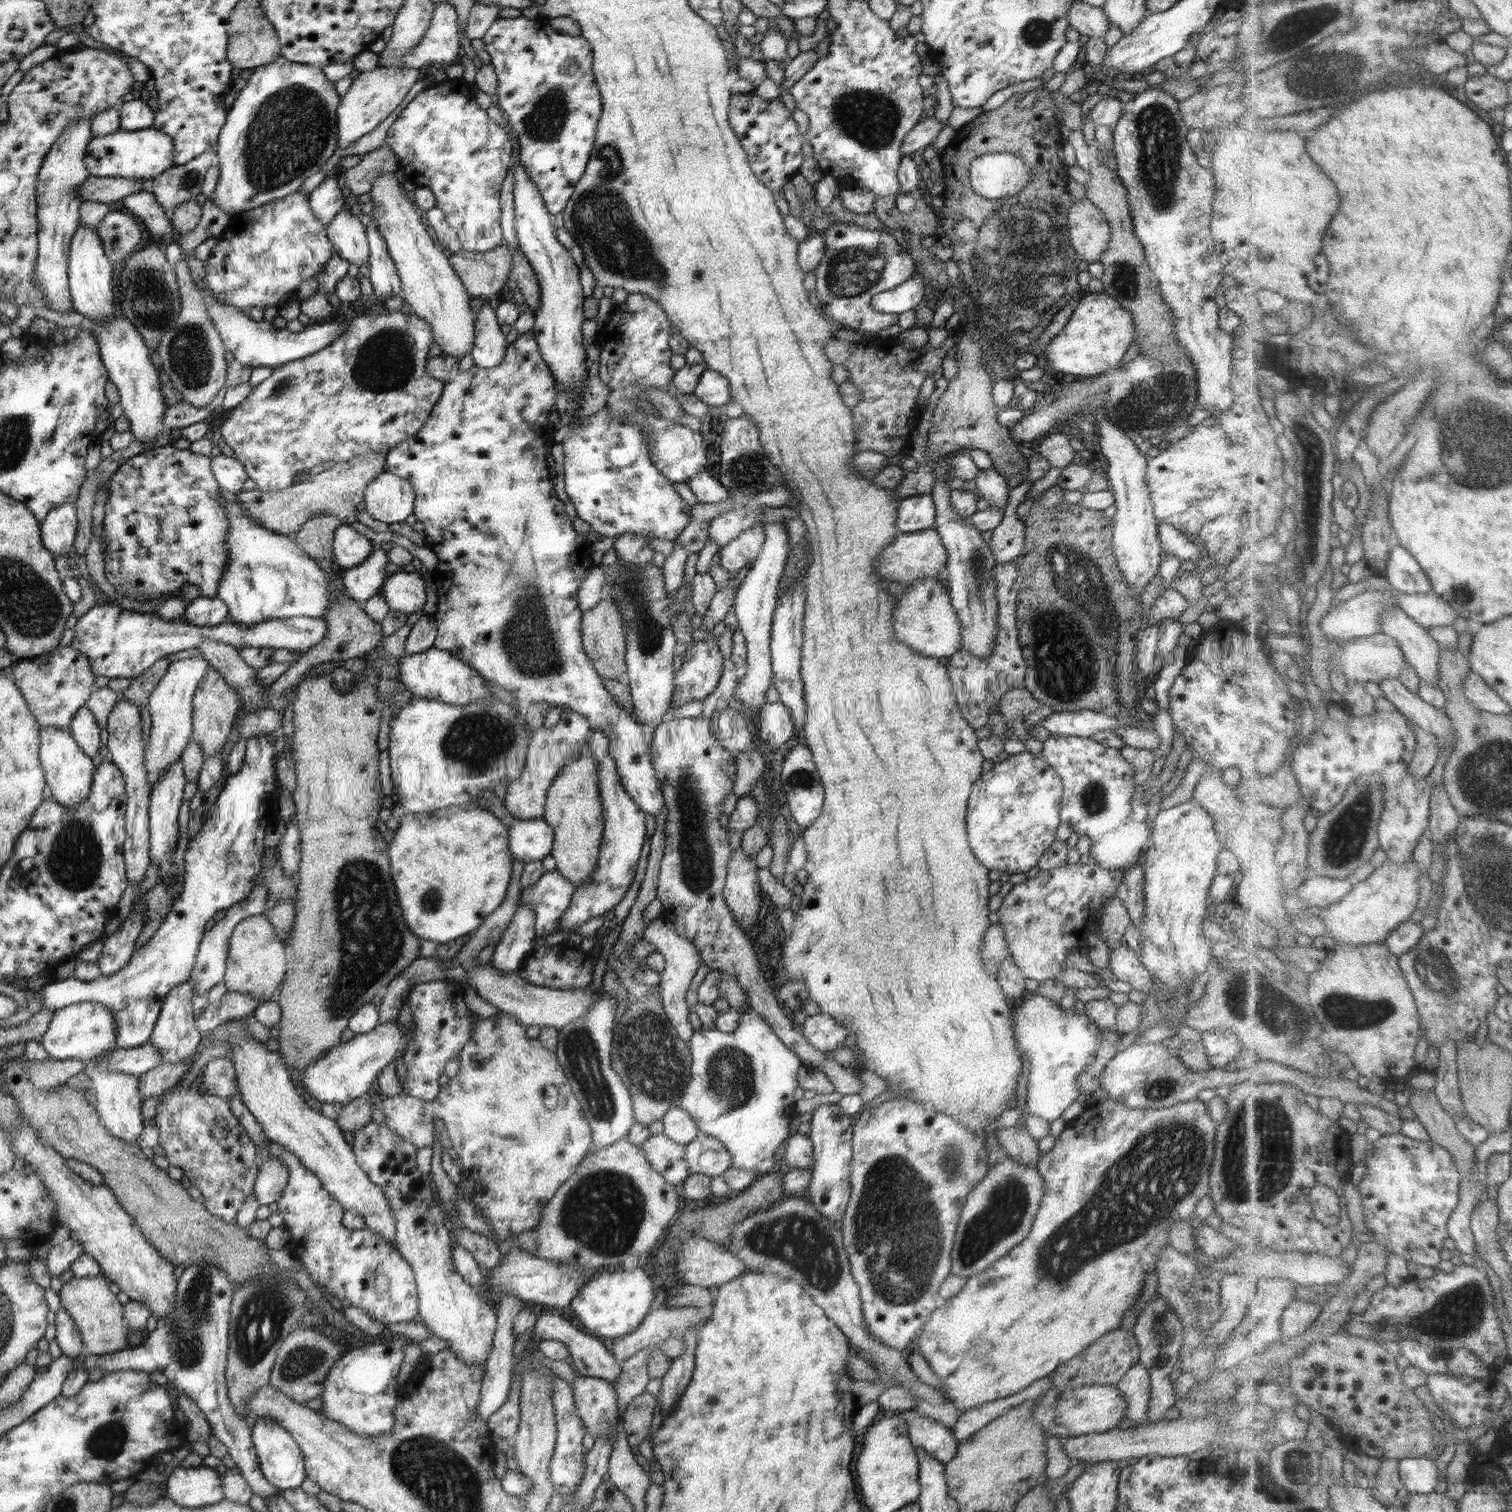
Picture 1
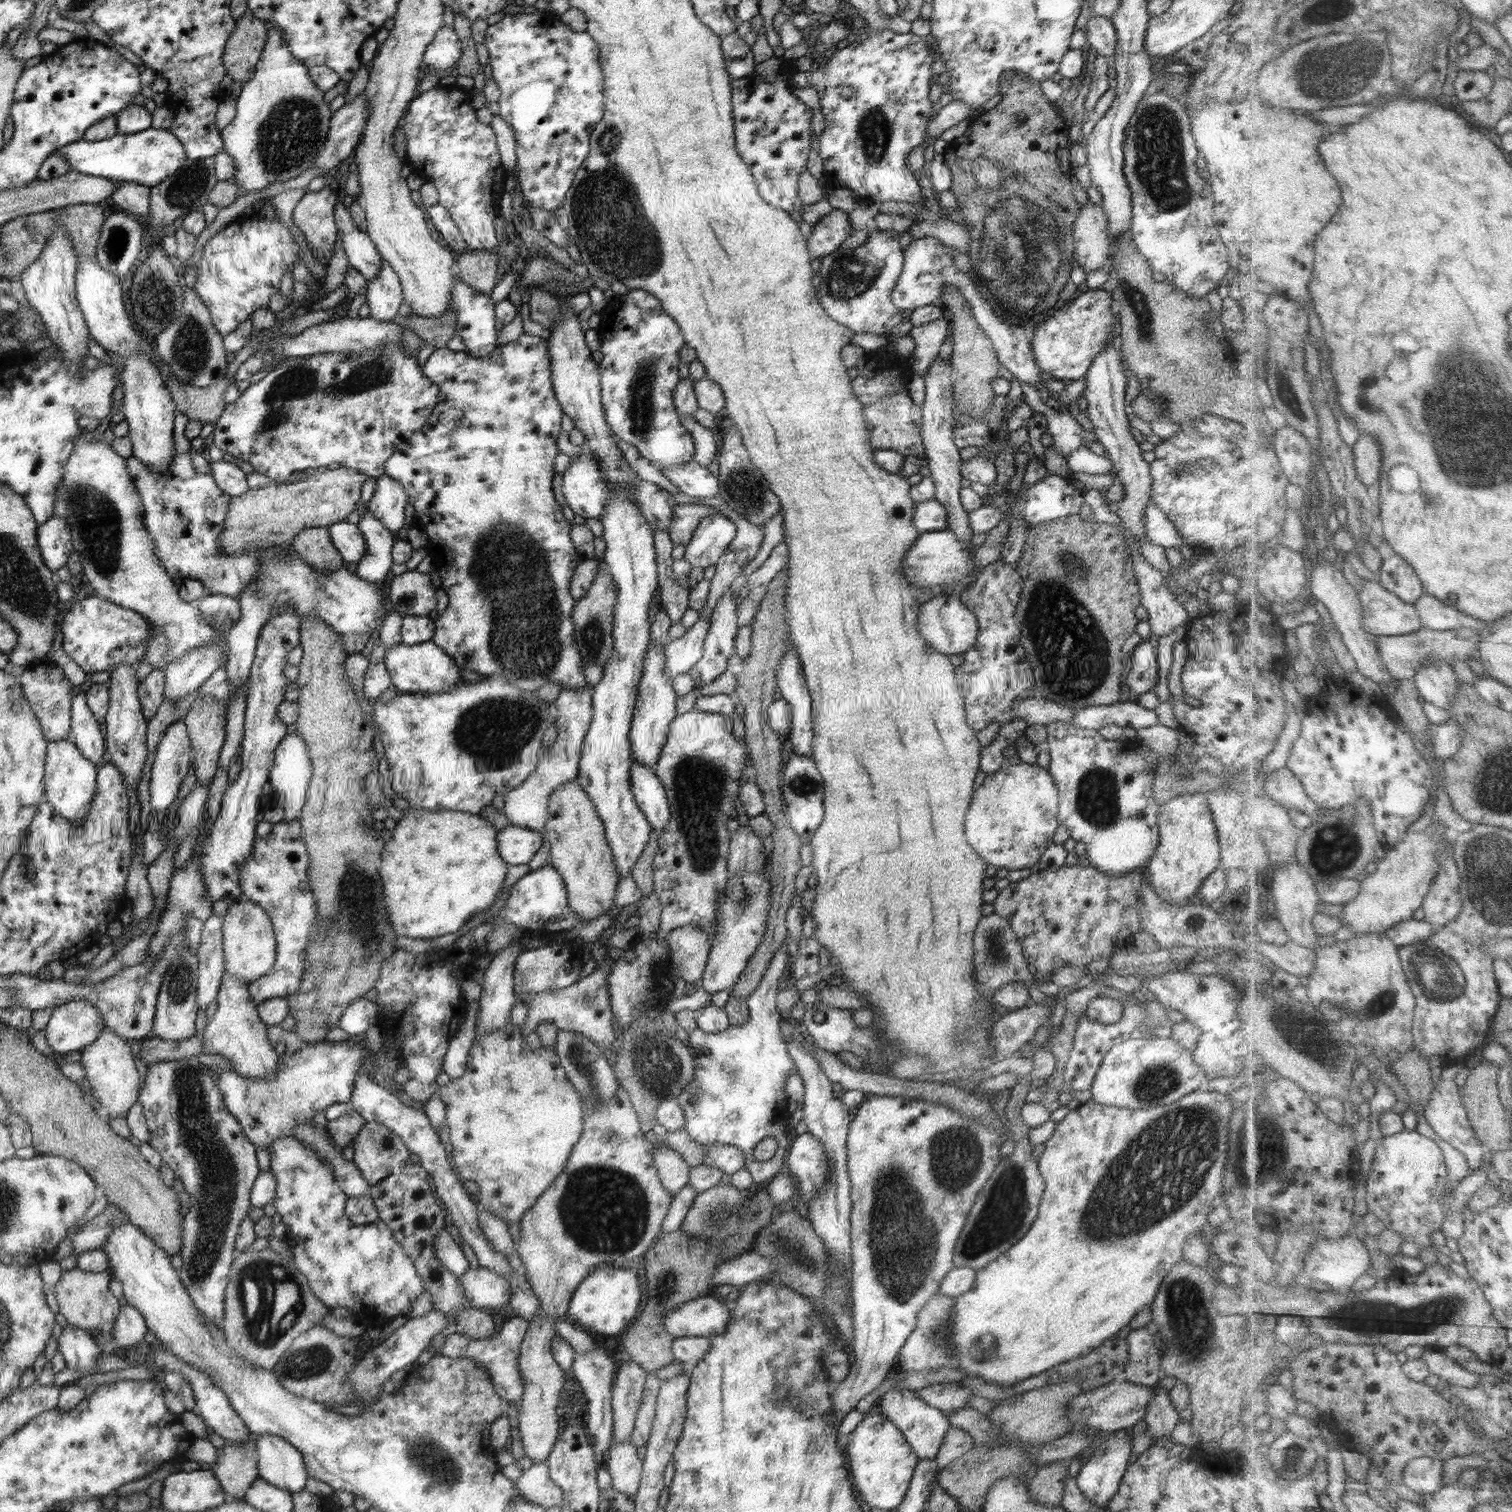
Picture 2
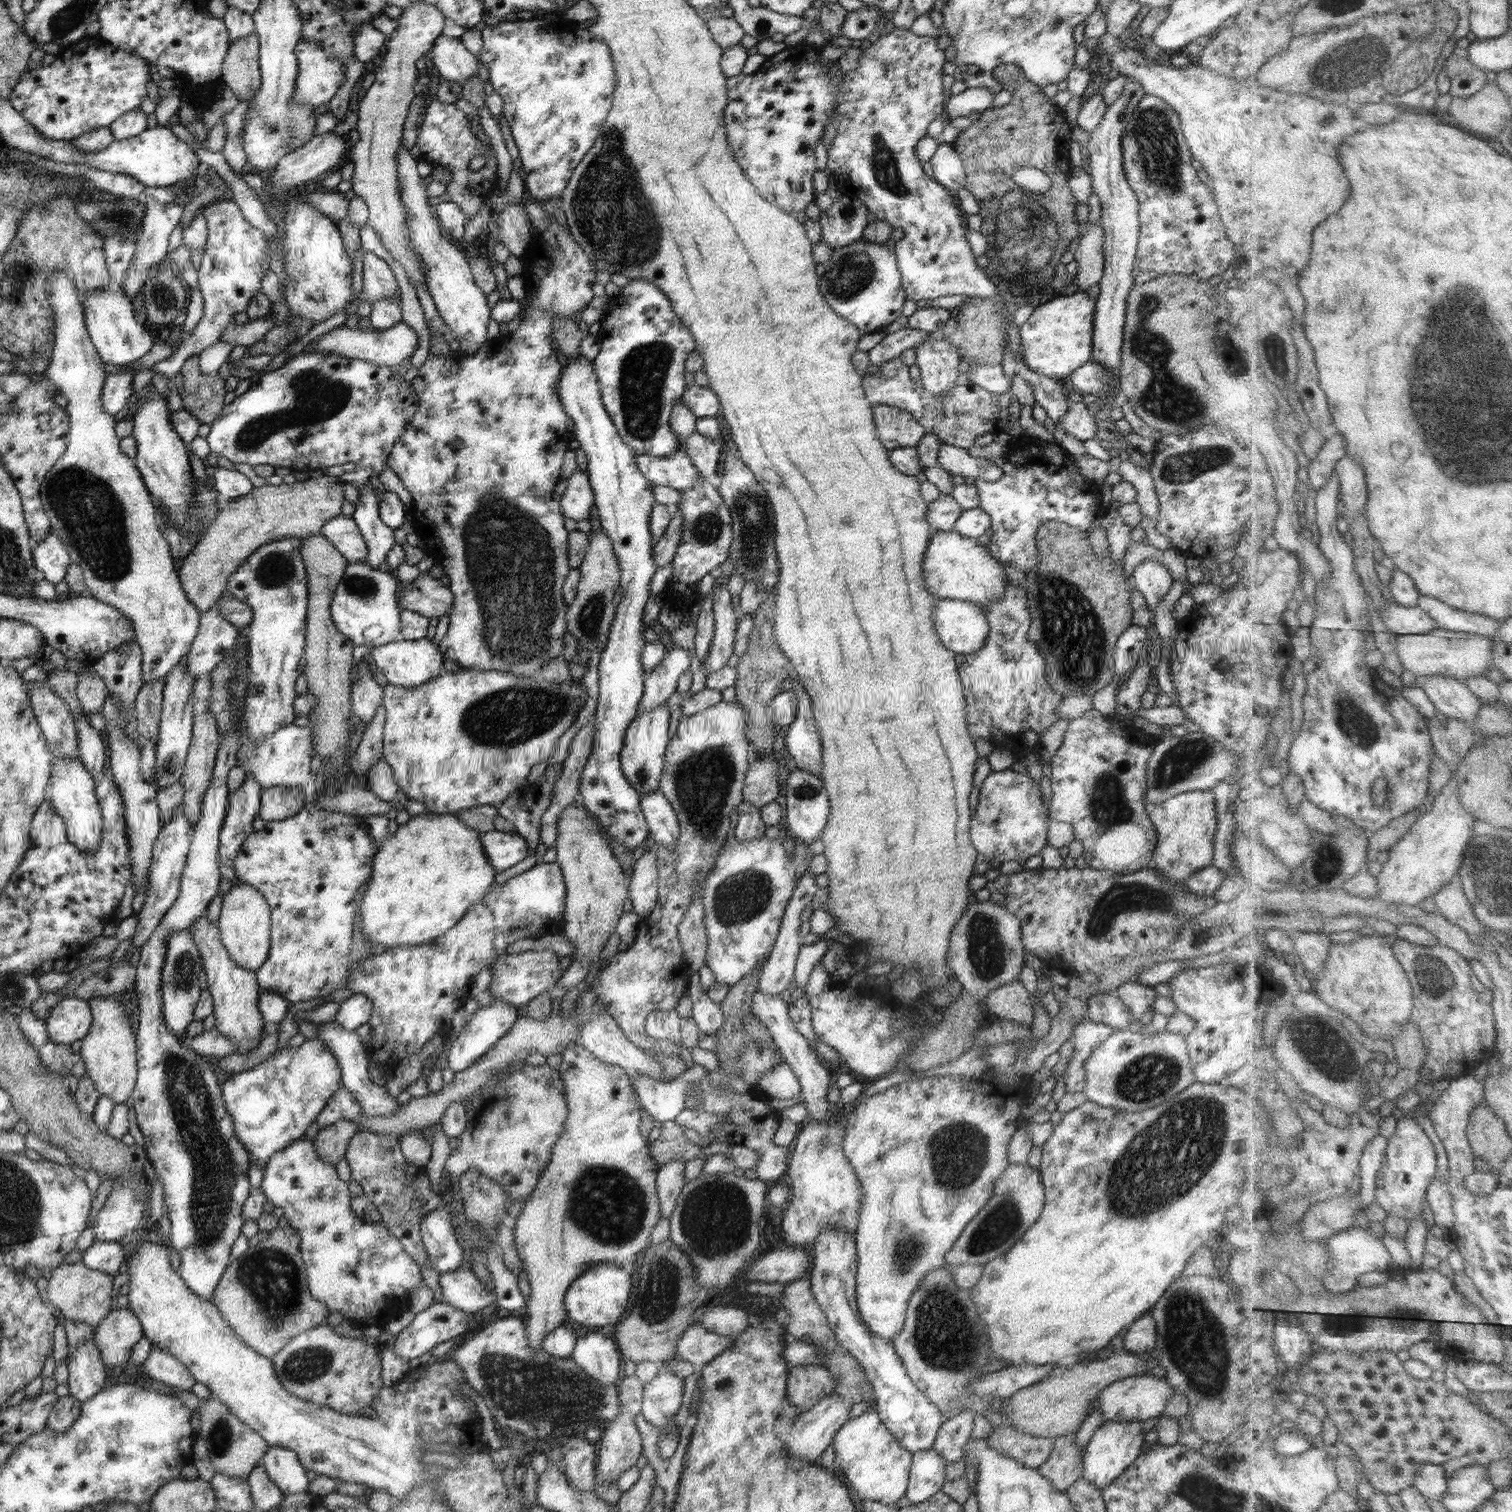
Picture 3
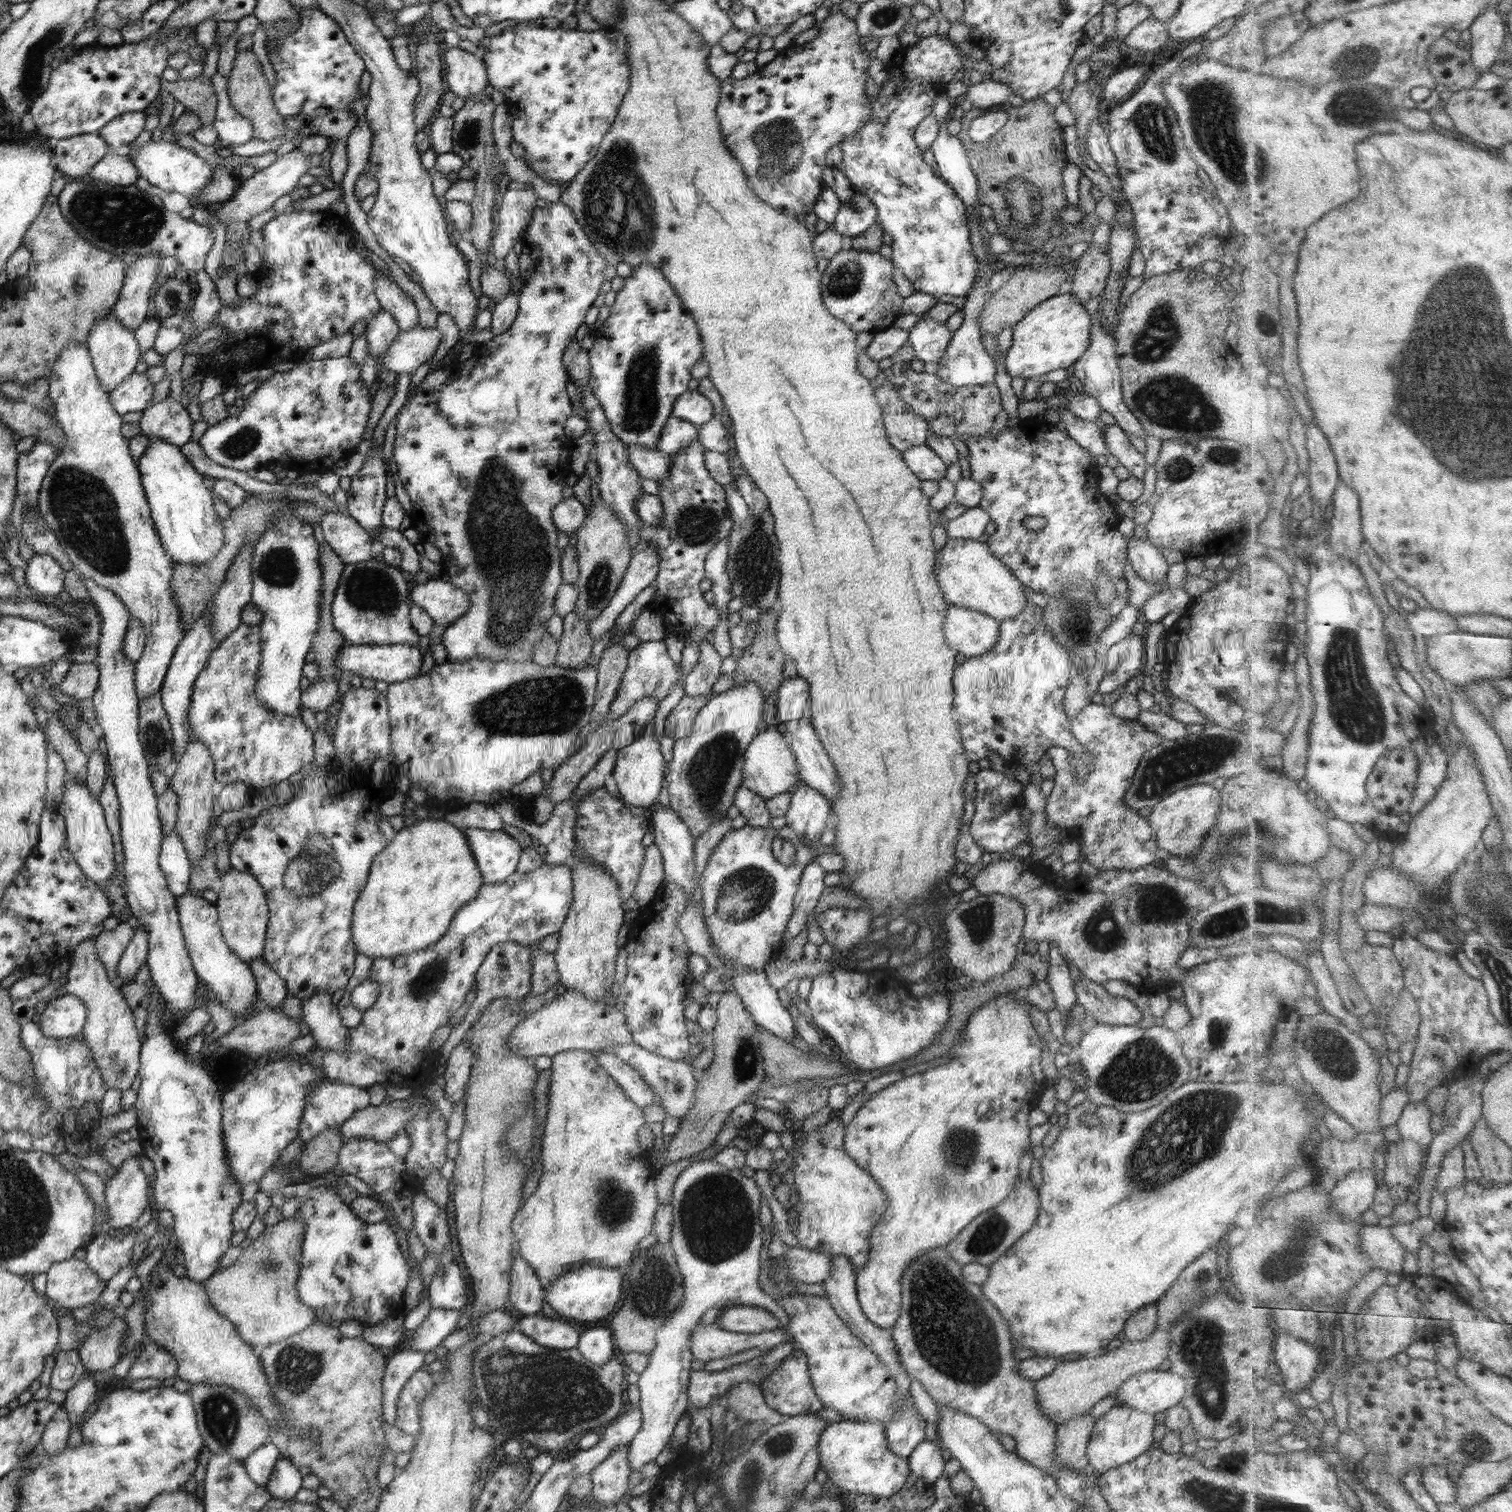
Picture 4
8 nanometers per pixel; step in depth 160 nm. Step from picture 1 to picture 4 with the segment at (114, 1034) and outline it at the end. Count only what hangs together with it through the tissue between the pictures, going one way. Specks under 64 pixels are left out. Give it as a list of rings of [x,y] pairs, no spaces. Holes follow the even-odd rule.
[[[74,995],[54,996],[41,1006],[39,1027],[48,1037],[67,1039],[80,1034],[87,1022],[87,1007]]]

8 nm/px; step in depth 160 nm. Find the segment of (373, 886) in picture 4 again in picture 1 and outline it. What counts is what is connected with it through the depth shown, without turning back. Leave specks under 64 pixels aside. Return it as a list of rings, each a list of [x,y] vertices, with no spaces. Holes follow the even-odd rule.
[[[477,803],[452,806],[433,813],[410,813],[400,819],[388,847],[391,856],[391,877],[398,892],[399,907],[403,910],[408,928],[422,940],[444,944],[464,934],[471,935],[506,898],[512,878],[514,861],[508,848],[508,829],[501,820]]]

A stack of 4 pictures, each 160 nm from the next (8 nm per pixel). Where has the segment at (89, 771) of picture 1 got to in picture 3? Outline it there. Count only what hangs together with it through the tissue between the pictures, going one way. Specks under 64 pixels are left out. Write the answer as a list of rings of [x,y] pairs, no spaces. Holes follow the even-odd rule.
[[[56,758],[52,764],[52,788],[49,800],[55,811],[66,822],[66,833],[79,852],[96,852],[103,838],[104,820],[99,807],[98,796],[94,796],[96,778],[82,764],[79,758]]]

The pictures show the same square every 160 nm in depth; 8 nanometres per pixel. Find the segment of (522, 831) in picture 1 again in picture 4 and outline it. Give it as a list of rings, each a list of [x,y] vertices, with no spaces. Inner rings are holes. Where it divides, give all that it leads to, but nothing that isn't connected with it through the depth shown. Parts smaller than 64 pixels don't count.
[[[463,828],[462,831],[486,884],[504,882],[517,870],[523,848],[512,835],[503,829]]]

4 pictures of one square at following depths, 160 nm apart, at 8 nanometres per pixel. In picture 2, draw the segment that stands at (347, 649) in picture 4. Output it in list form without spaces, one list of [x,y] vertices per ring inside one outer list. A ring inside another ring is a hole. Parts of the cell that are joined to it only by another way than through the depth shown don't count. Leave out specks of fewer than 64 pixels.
[[[432,641],[414,646],[396,644],[386,649],[383,665],[391,674],[391,681],[400,693],[436,694],[435,692],[445,691],[452,688],[452,685],[462,682],[462,670],[454,663],[451,656]]]

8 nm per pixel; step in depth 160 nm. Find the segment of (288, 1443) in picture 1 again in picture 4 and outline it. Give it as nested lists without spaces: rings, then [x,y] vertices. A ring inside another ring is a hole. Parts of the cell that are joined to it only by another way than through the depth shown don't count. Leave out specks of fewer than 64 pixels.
[[[281,1457],[265,1488],[271,1493],[272,1499],[292,1500],[302,1488],[302,1476],[298,1467],[291,1460]]]

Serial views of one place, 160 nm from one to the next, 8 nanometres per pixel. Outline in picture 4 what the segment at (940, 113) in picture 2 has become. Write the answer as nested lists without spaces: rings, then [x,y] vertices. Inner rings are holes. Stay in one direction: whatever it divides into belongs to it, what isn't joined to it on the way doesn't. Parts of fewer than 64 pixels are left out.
[[[992,79],[970,85],[963,99],[969,100],[976,108],[994,109],[1007,105],[1013,90],[1003,82]]]

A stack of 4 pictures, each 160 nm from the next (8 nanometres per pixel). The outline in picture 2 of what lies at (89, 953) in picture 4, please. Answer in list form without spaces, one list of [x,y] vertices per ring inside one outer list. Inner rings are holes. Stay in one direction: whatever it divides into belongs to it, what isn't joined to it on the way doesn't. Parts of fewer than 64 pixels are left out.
[[[104,1027],[100,1036],[91,1045],[84,1047],[80,1064],[84,1067],[85,1078],[91,1084],[91,1098],[106,1107],[110,1118],[126,1118],[126,1112],[136,1102],[140,1088],[140,1074],[134,1066],[134,1056],[130,1050],[128,1039],[121,1037],[111,1028]]]

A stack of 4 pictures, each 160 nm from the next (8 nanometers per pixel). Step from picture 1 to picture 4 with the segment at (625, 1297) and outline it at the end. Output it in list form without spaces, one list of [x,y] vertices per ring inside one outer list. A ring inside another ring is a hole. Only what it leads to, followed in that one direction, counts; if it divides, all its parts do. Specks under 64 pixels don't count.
[[[596,1265],[576,1266],[572,1270],[563,1272],[546,1288],[544,1300],[552,1306],[560,1316],[567,1316],[580,1322],[594,1322],[606,1318],[608,1314],[620,1308],[620,1290],[622,1290],[622,1276],[616,1268],[600,1267]]]

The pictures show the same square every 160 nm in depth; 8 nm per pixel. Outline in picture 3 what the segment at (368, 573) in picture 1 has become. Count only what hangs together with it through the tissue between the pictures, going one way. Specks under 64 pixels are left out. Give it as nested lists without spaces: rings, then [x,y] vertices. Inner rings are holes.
[[[375,477],[375,481],[372,482],[372,487],[362,487],[360,489],[359,498],[355,502],[355,510],[352,514],[352,518],[354,518],[355,523],[359,525],[359,531],[368,544],[369,552],[364,562],[372,568],[385,566],[386,555],[396,544],[396,541],[394,541],[394,529],[386,526],[379,515],[381,492],[381,486],[377,483]]]

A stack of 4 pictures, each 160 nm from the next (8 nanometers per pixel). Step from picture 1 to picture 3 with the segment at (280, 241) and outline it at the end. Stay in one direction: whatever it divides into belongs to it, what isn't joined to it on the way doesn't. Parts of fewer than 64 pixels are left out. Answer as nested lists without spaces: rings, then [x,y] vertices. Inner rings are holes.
[[[232,200],[208,205],[202,216],[206,218],[208,230],[207,245],[198,269],[198,290],[203,298],[203,317],[172,355],[153,365],[155,372],[160,372],[167,378],[174,378],[187,358],[201,353],[219,341],[220,333],[228,323],[234,321],[234,314],[248,308],[252,298],[261,292],[261,279],[269,269],[266,246],[270,250],[273,248],[272,244],[258,228],[246,222],[242,211]]]

